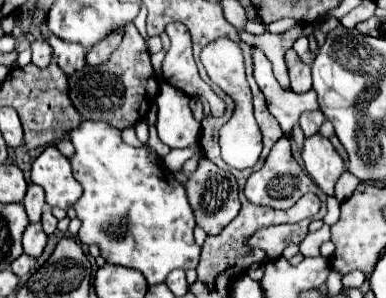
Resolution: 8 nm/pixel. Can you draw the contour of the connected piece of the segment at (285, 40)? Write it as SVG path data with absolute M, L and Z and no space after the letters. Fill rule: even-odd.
M301 23L295 25L293 29L285 31L285 33L279 33L279 35L271 35L271 33L252 35L242 31L240 37L247 44L261 47L265 51L265 55L273 63L273 73L275 73L279 85L283 89L289 89L289 73L287 73L287 65L285 65L285 53L287 53L287 49L291 49L291 45L295 43L295 39L299 35L313 34L314 27L314 23L310 23L308 26ZM309 26L311 27L310 29Z

